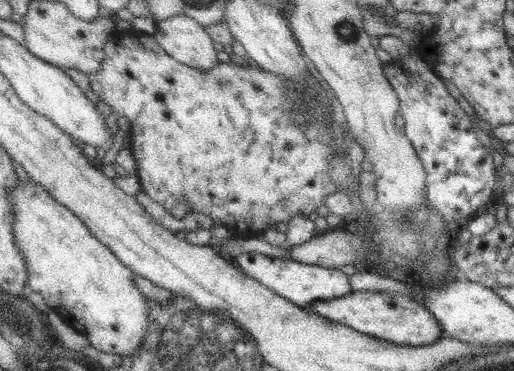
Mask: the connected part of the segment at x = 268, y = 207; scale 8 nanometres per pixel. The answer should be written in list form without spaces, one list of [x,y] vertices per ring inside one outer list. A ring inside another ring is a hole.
[[[117,29],[116,32],[111,33],[109,35],[109,39],[105,41],[105,60],[103,61],[101,70],[96,72],[91,72],[87,74],[88,79],[90,81],[90,87],[93,91],[101,97],[102,101],[110,105],[111,111],[117,113],[119,116],[125,116],[129,123],[131,123],[131,131],[130,134],[130,143],[131,143],[131,152],[133,152],[133,156],[135,156],[135,160],[137,160],[137,175],[140,181],[140,185],[142,186],[142,191],[146,193],[148,197],[151,197],[157,204],[162,205],[171,215],[175,217],[182,218],[187,215],[187,213],[197,212],[200,214],[205,214],[211,216],[211,218],[220,219],[224,226],[228,229],[230,235],[233,237],[243,237],[243,239],[247,239],[249,237],[253,237],[253,235],[257,235],[262,231],[265,231],[267,228],[270,228],[271,225],[279,223],[280,221],[289,221],[291,218],[299,215],[299,216],[308,216],[313,213],[317,207],[324,204],[324,197],[329,196],[331,194],[335,194],[337,192],[337,185],[331,181],[331,175],[329,175],[329,168],[331,168],[331,160],[335,158],[335,156],[339,156],[339,154],[347,155],[347,145],[345,145],[345,131],[336,125],[333,122],[333,107],[329,102],[329,95],[327,91],[324,89],[324,84],[320,80],[320,82],[315,83],[315,87],[307,87],[307,85],[301,85],[301,83],[291,83],[291,81],[287,81],[287,79],[283,79],[283,77],[279,77],[279,75],[275,75],[275,73],[271,73],[271,71],[265,71],[262,68],[257,69],[257,67],[251,66],[251,61],[249,61],[248,67],[240,67],[235,63],[222,63],[220,62],[214,69],[211,70],[201,70],[196,69],[184,64],[181,64],[179,61],[176,61],[173,57],[170,57],[159,45],[159,42],[151,35],[144,34],[141,31],[132,30],[130,33],[127,31],[121,32]]]

